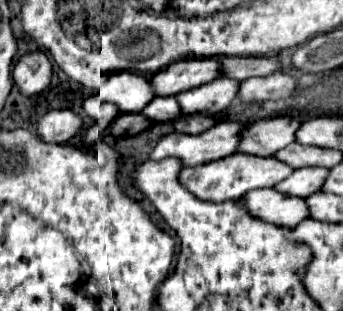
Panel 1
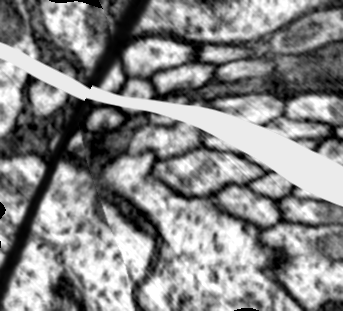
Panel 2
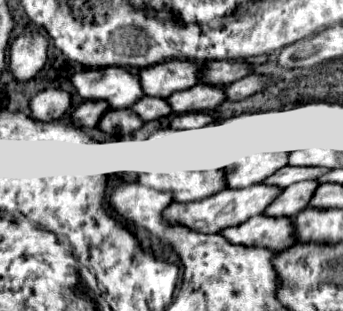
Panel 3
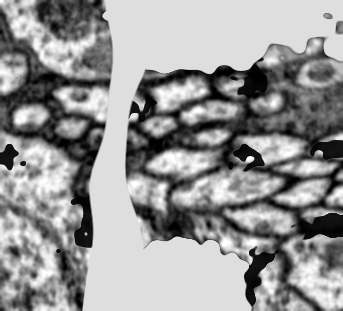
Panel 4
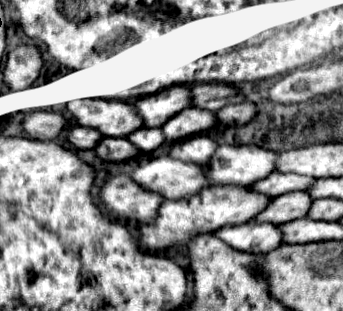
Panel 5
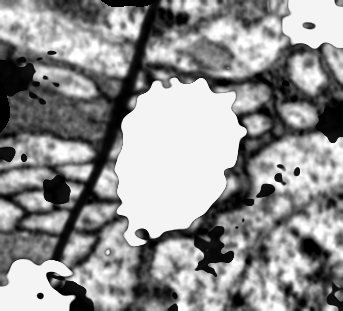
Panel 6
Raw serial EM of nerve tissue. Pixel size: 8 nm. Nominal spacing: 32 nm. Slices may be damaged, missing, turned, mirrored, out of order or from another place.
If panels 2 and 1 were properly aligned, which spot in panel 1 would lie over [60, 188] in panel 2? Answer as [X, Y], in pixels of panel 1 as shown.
[75, 176]

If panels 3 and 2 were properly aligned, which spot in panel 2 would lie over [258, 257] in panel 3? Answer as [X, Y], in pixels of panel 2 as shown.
[238, 232]

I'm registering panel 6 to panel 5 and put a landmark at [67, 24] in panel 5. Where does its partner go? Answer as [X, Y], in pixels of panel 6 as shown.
[258, 31]

